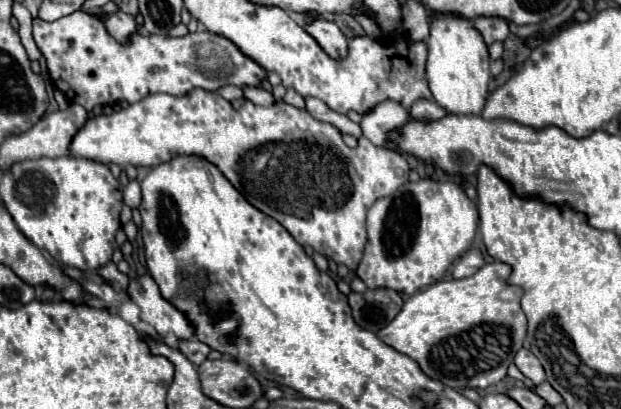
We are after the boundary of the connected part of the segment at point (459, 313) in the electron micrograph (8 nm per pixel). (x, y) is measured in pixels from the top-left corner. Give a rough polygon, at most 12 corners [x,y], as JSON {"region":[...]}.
{"region":[[511,266],[413,294],[377,336],[449,388],[523,348]]}

